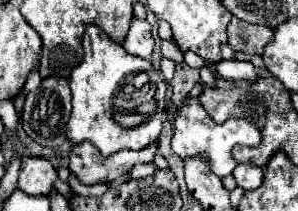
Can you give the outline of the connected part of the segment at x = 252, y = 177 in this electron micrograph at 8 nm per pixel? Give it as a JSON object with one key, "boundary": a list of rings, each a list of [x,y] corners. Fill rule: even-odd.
{"boundary":[[[237,164],[237,168],[233,170],[233,178],[237,180],[239,188],[253,190],[263,182],[263,168],[257,168],[253,164]]]}

